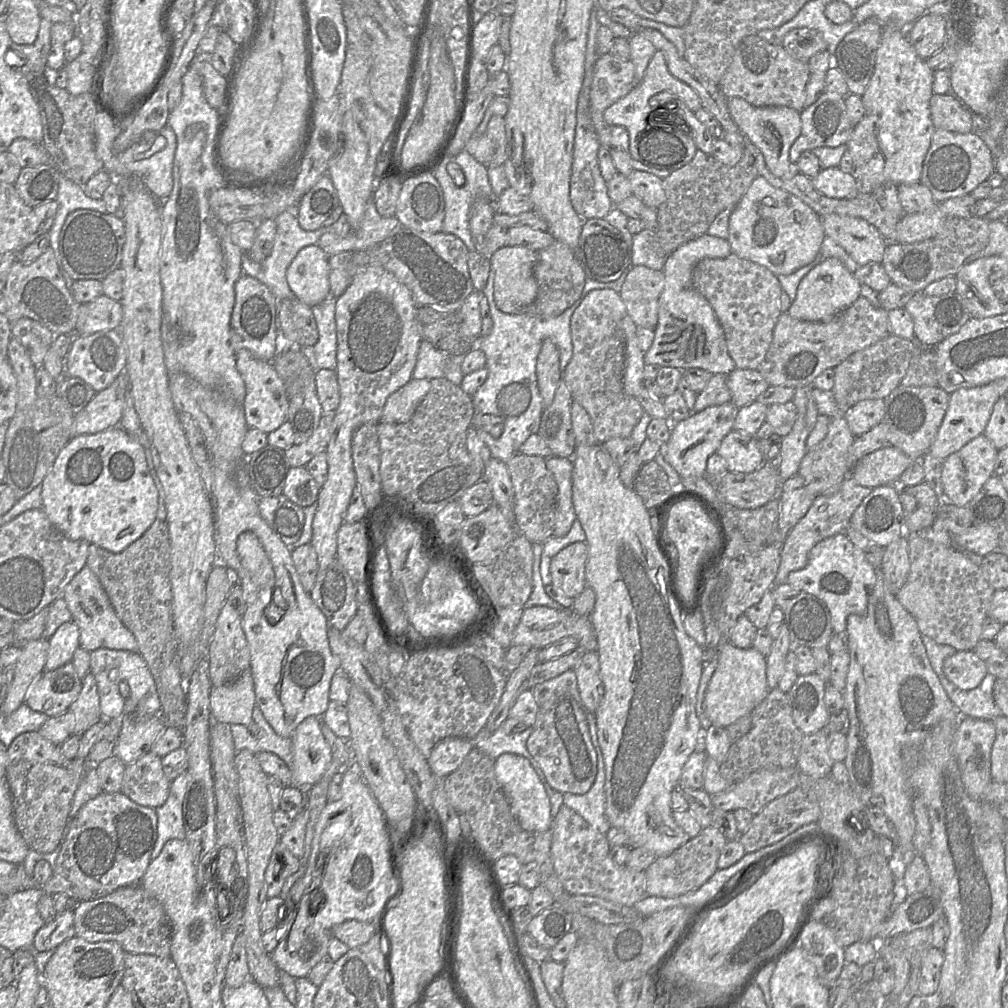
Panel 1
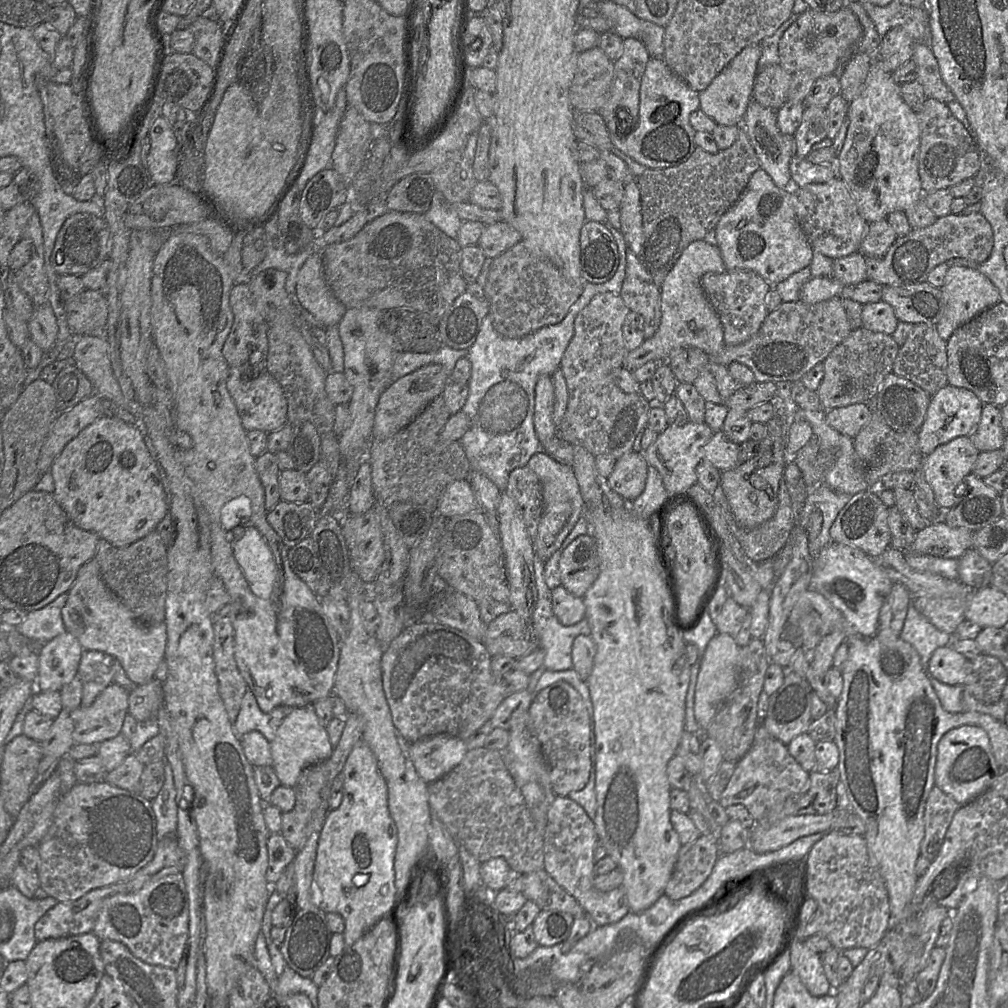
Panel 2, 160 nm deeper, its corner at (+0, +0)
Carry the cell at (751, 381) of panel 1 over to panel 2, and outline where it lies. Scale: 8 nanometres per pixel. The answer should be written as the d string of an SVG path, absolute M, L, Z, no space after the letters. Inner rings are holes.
M709 361L692 383L705 401L725 404L740 387L729 373L726 365Z

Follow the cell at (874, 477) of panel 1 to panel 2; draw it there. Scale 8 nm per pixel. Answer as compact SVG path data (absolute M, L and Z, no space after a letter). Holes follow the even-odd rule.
M949 384L931 395L925 420L918 431L918 446L921 453L927 456L939 445L960 436L968 436L980 421L983 405L972 391Z

